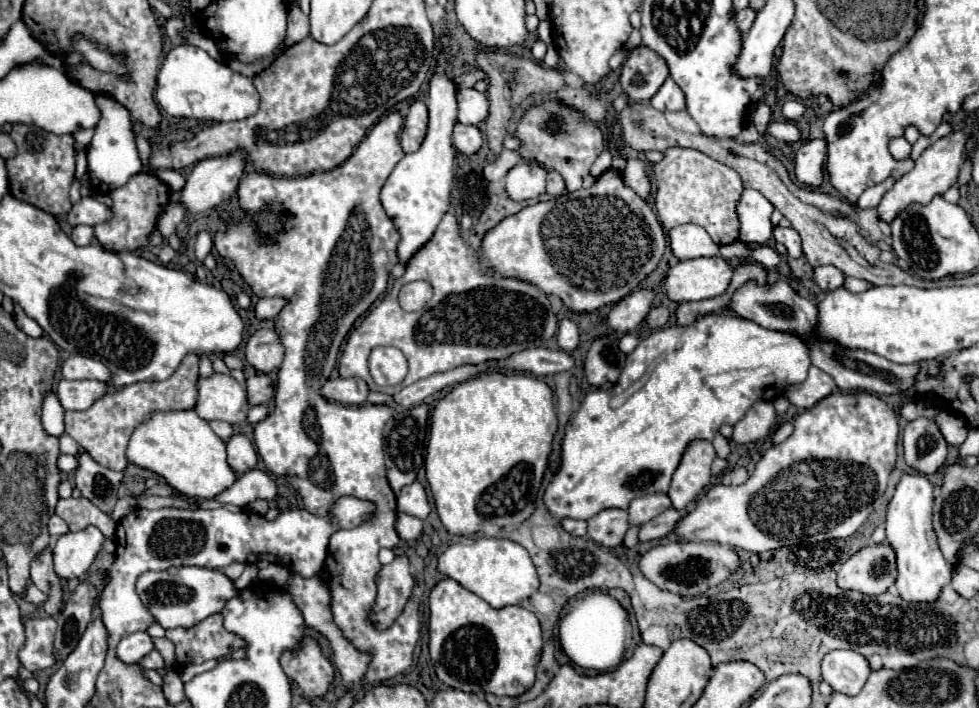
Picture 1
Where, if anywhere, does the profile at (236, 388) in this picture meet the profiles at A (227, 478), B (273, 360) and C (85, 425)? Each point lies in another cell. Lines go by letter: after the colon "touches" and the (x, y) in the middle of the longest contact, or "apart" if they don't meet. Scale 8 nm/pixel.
A: touches (199, 416)
B: apart
C: touches (198, 392)

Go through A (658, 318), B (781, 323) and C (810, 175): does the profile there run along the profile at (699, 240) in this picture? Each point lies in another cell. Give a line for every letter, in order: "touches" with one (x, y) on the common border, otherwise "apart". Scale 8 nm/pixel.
A: apart
B: apart
C: apart

